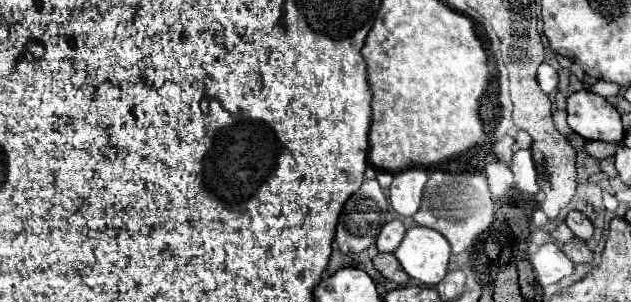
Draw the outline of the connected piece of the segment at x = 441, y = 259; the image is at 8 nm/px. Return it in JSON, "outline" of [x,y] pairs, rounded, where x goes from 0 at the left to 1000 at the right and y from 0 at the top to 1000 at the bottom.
{"outline":[[[670,748],[648,755],[626,828],[626,854],[639,894],[677,947],[689,947],[708,907],[712,848],[712,801],[686,755]]]}

